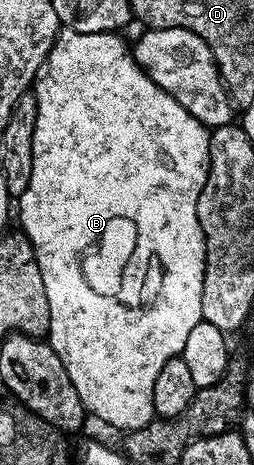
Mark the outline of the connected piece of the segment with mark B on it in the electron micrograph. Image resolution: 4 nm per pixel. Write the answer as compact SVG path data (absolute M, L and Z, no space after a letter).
M66 28L60 29L55 43L51 45L51 51L45 56L41 68L35 74L33 93L37 100L37 128L33 128L33 176L29 176L29 188L25 188L23 195L18 198L17 206L19 206L19 222L23 225L20 226L22 233L26 234L27 239L31 242L33 252L37 256L37 268L41 268L41 280L45 280L45 296L49 296L49 341L53 352L57 352L57 356L61 356L61 364L65 364L65 372L69 372L69 380L73 380L73 388L77 388L77 396L81 396L84 411L88 415L96 414L101 421L116 426L117 429L123 430L122 432L130 432L153 421L155 414L153 384L157 384L157 372L161 372L161 368L165 368L169 359L182 355L185 340L189 340L189 332L193 332L193 328L197 328L197 324L203 321L201 288L203 287L207 249L201 232L201 224L197 220L197 196L201 196L201 188L205 188L205 180L207 179L209 130L193 116L189 116L189 112L185 108L181 108L181 104L177 104L177 100L173 100L173 96L169 96L169 92L157 88L157 84L153 84L153 80L149 80L146 72L135 63L134 53L129 49L128 43L126 46L115 34L118 33L86 34Z

